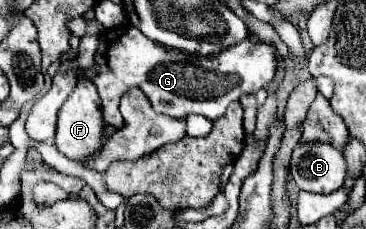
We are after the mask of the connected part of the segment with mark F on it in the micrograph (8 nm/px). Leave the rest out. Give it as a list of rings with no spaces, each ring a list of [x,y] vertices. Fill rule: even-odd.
[[[81,75],[77,81],[77,87],[73,89],[73,93],[69,95],[69,99],[63,103],[63,107],[59,111],[55,145],[65,157],[69,157],[73,161],[87,159],[89,155],[99,151],[99,147],[103,143],[103,125],[105,123],[103,123],[103,113],[101,113],[101,99],[95,89],[95,83],[89,77]]]

